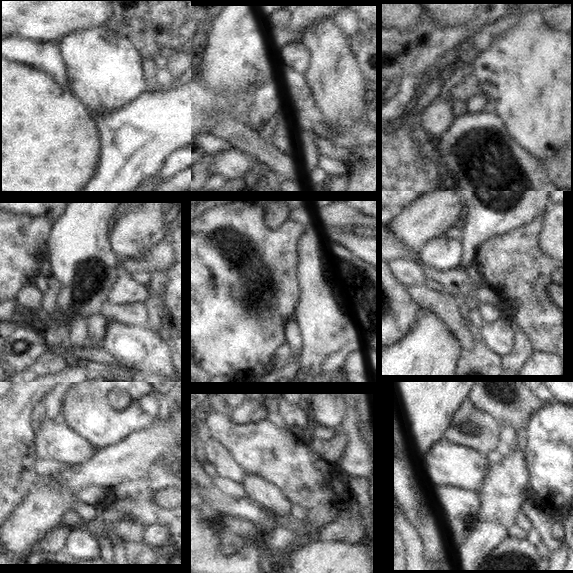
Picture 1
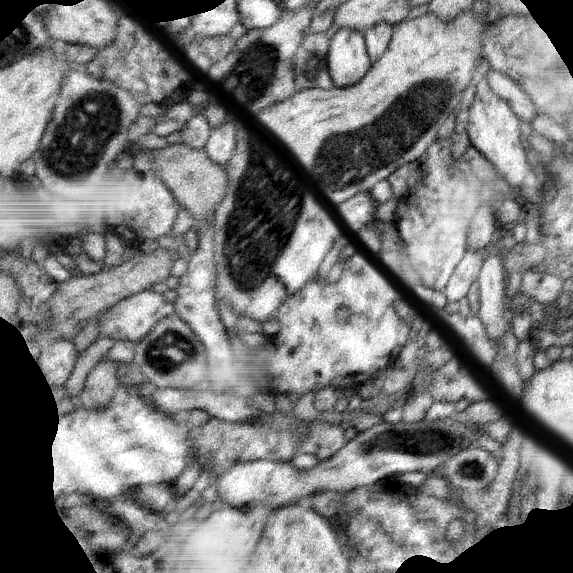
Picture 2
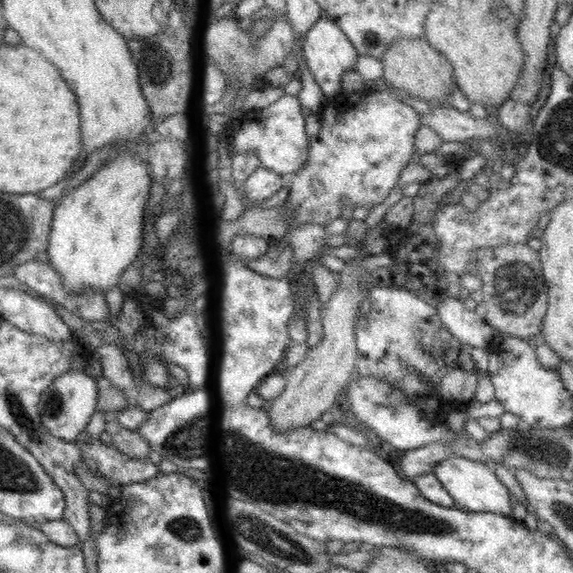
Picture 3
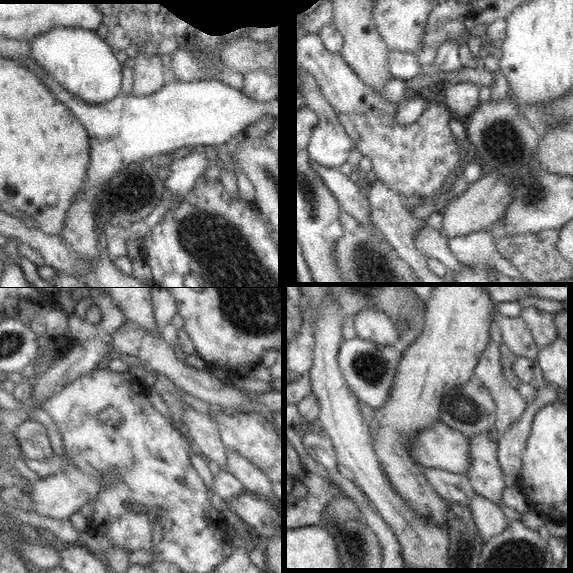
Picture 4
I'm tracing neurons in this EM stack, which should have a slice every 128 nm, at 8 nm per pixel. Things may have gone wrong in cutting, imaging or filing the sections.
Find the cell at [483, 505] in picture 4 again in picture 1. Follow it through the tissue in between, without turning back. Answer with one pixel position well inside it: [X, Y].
[486, 534]

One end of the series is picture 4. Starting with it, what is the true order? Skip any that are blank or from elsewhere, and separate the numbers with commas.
4, 1, 2, 3

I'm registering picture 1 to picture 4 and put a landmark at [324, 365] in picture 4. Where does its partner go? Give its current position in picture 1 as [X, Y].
[339, 376]

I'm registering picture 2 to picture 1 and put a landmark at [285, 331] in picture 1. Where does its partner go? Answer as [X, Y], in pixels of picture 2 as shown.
[346, 253]

